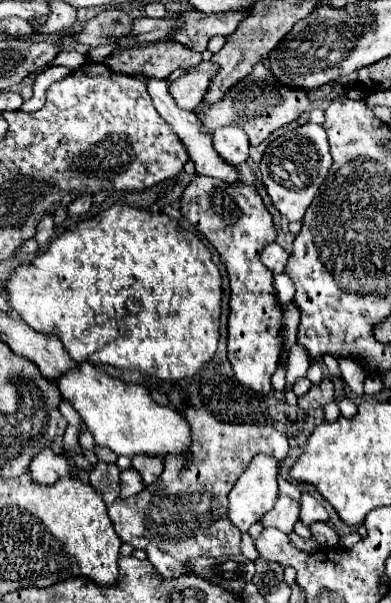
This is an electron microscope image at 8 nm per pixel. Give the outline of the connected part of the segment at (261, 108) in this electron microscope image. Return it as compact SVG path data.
M258 62L254 66L254 70L246 78L242 78L236 86L232 86L220 102L214 102L210 106L200 102L194 108L194 114L202 122L206 134L214 134L216 128L222 128L222 126L228 126L228 124L236 124L236 126L244 128L244 132L248 134L250 144L258 146L274 130L278 130L284 124L296 120L308 106L310 106L310 98L308 98L306 90L290 88L290 86L280 84L276 80L276 76L270 72L270 68L266 68L262 62Z

